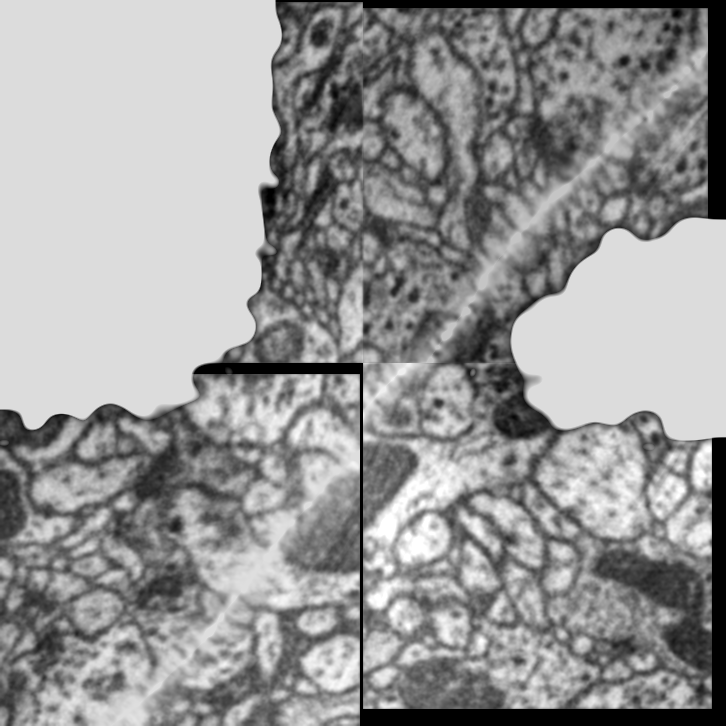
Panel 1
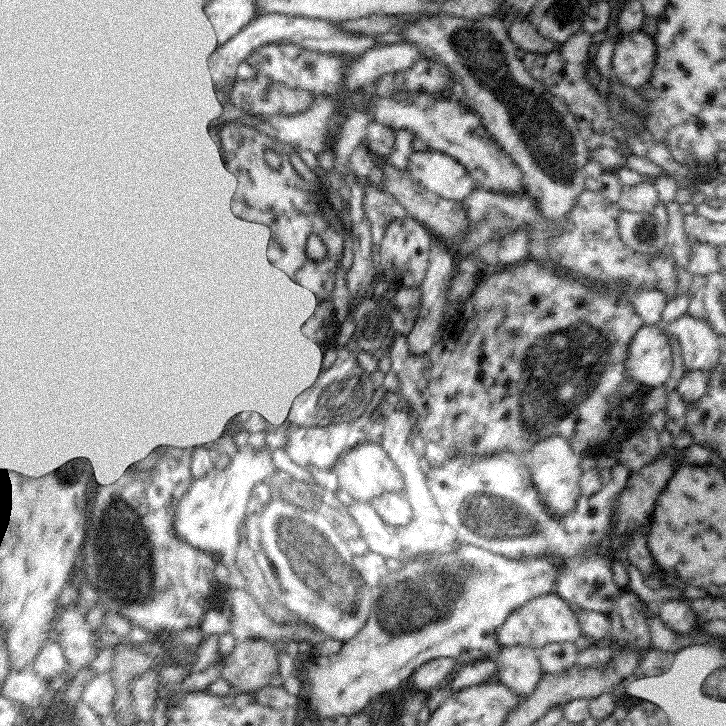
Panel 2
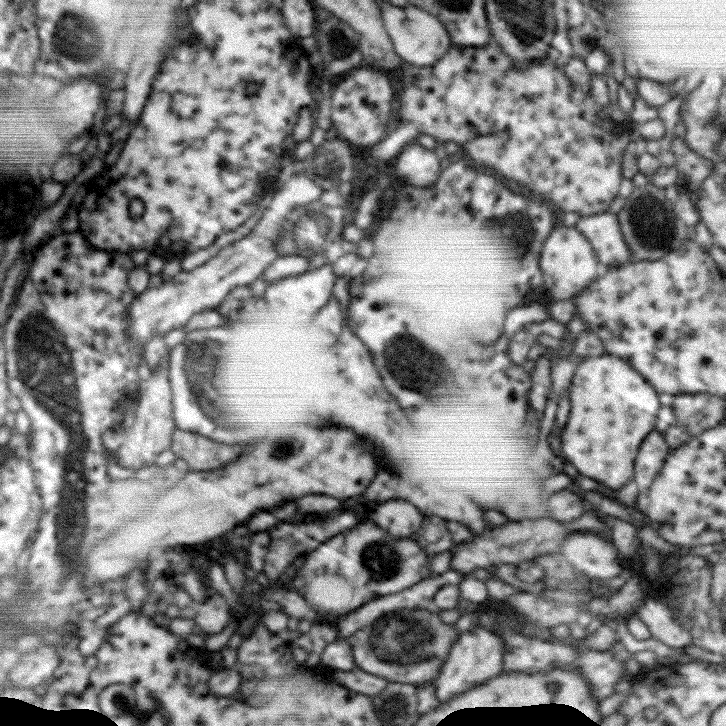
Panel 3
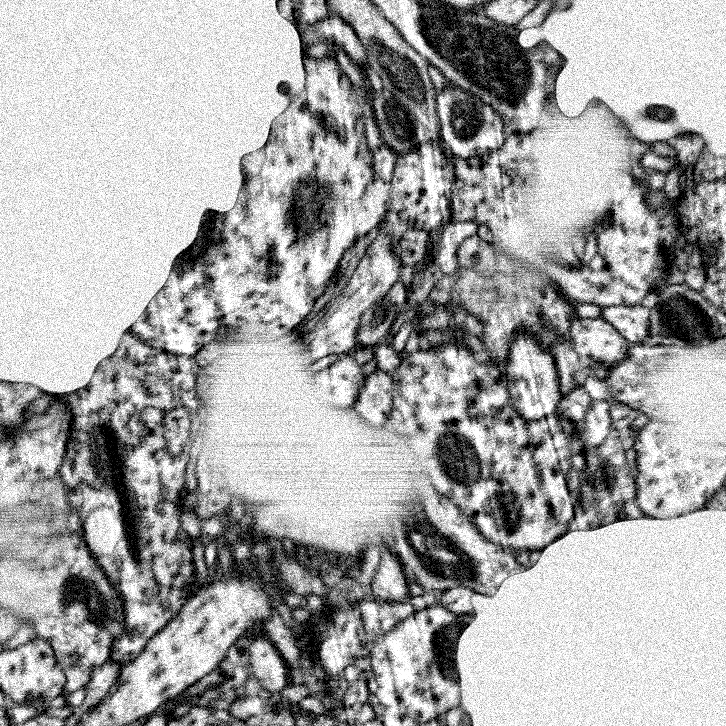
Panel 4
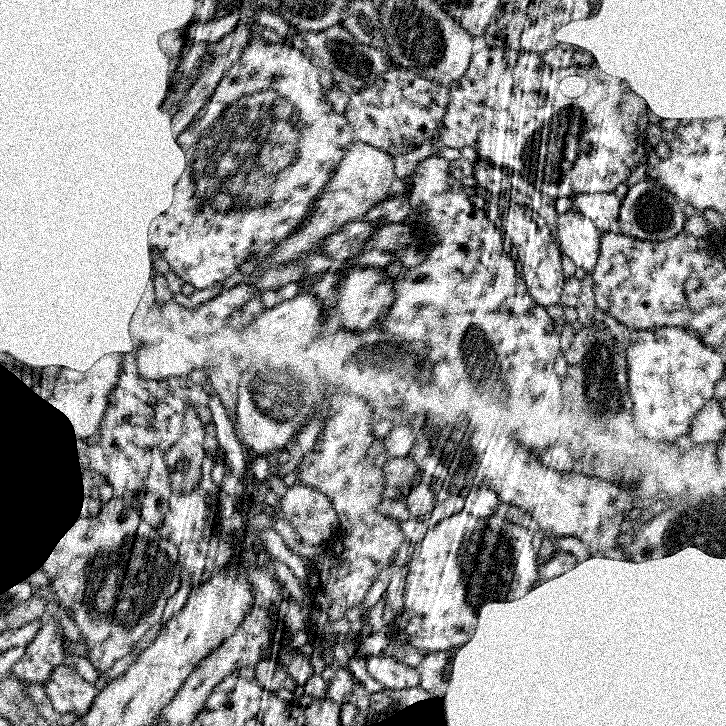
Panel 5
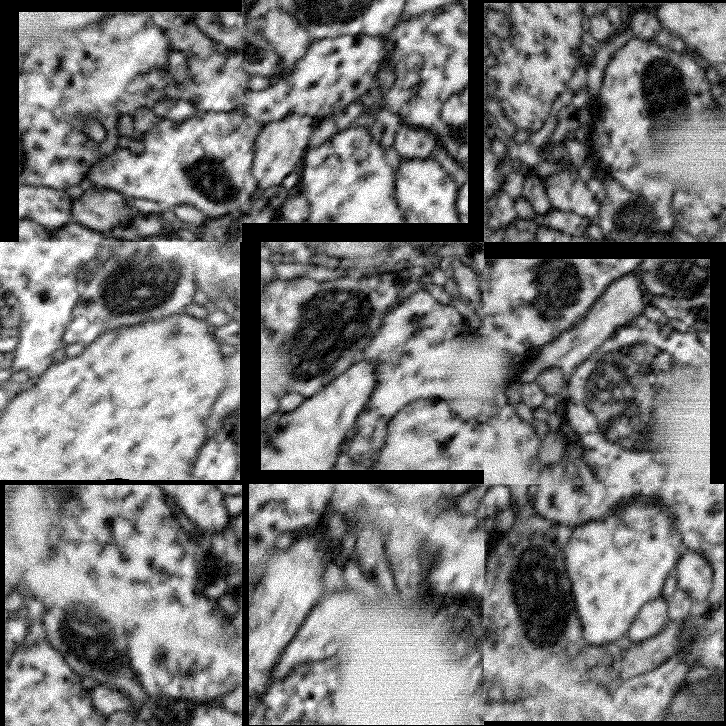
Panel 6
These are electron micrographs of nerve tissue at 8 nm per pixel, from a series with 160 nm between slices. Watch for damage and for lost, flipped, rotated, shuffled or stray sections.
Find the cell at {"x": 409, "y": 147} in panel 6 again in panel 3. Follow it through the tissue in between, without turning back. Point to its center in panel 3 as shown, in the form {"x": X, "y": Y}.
{"x": 417, "y": 165}

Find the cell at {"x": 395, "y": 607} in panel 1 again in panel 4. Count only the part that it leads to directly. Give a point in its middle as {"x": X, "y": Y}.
{"x": 460, "y": 601}

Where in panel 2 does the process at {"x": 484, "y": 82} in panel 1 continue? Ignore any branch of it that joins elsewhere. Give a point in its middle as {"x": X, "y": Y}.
{"x": 564, "y": 74}

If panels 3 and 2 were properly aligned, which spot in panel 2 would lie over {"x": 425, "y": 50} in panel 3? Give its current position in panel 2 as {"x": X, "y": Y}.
{"x": 449, "y": 181}

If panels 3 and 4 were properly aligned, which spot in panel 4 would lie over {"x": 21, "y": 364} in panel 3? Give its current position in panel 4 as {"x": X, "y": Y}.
{"x": 76, "y": 447}

